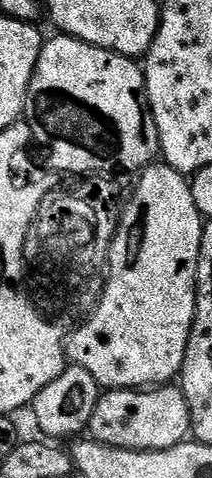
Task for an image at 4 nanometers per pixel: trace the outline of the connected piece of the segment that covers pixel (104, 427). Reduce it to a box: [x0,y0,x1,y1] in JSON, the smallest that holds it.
[88,385,190,450]

